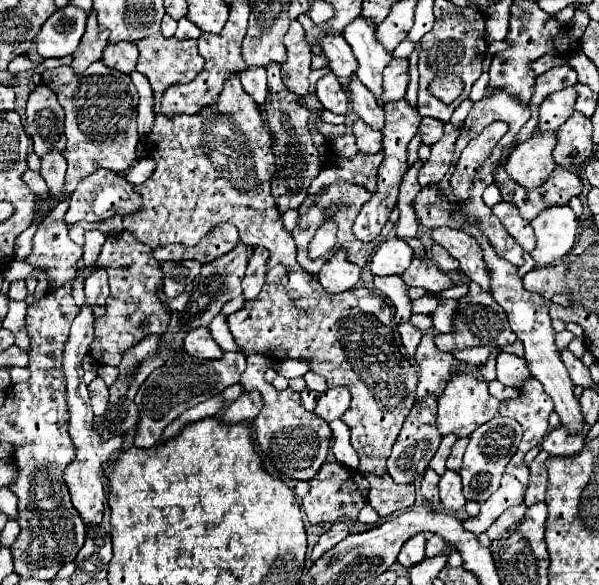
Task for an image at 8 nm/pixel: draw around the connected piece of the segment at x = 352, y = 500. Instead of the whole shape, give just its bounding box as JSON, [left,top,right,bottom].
[302,463,368,523]

